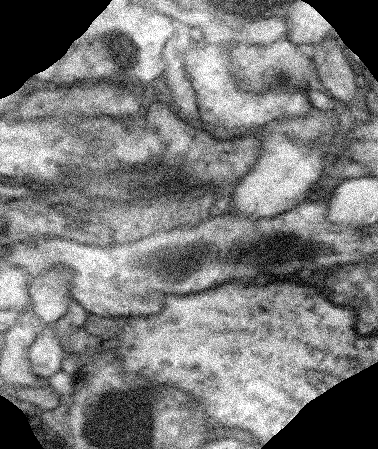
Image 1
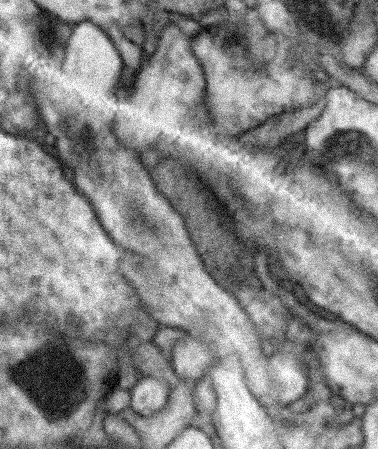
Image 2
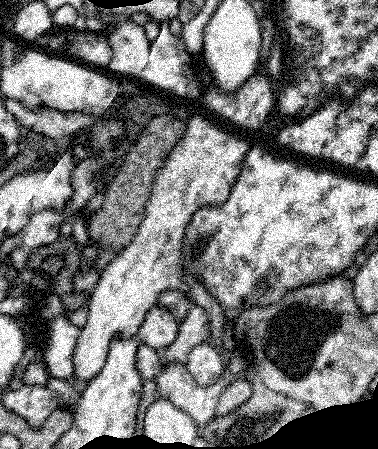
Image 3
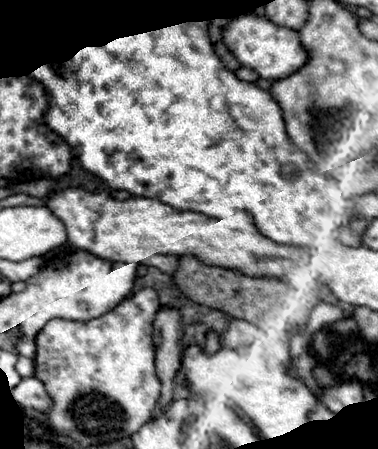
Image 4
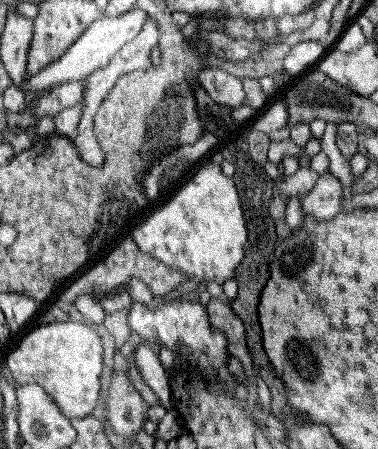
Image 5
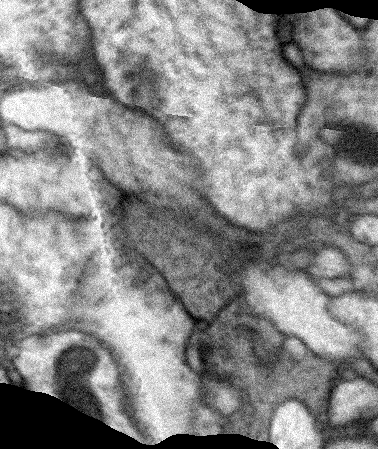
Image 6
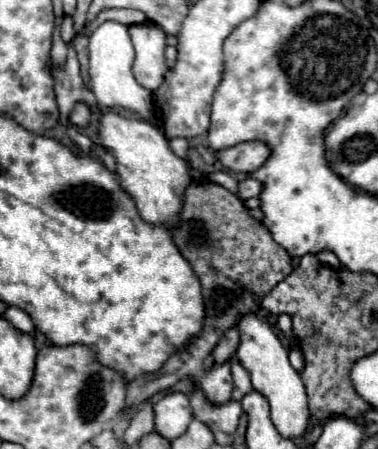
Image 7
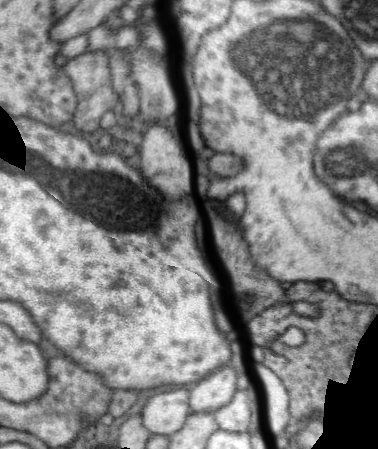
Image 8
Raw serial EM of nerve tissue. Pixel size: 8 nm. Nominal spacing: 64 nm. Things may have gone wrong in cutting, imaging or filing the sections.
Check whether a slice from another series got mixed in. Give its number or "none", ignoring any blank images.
5

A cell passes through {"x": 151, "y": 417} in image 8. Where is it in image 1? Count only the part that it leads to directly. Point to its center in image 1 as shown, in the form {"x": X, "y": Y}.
{"x": 45, "y": 353}

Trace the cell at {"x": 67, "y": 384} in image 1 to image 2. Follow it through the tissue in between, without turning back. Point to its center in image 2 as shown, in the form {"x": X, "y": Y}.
{"x": 119, "y": 399}

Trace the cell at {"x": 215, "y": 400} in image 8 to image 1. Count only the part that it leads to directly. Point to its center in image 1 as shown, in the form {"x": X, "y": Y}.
{"x": 52, "y": 295}

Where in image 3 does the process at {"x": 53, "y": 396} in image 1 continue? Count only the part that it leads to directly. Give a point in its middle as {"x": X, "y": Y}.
{"x": 240, "y": 390}

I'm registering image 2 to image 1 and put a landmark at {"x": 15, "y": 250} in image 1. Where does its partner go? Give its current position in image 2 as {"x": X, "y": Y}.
{"x": 251, "y": 343}

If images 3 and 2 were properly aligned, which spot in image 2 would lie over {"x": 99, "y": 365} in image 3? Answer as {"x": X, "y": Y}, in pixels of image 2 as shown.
{"x": 252, "y": 391}

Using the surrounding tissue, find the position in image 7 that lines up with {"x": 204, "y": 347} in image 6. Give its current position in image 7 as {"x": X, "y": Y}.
{"x": 315, "y": 267}

